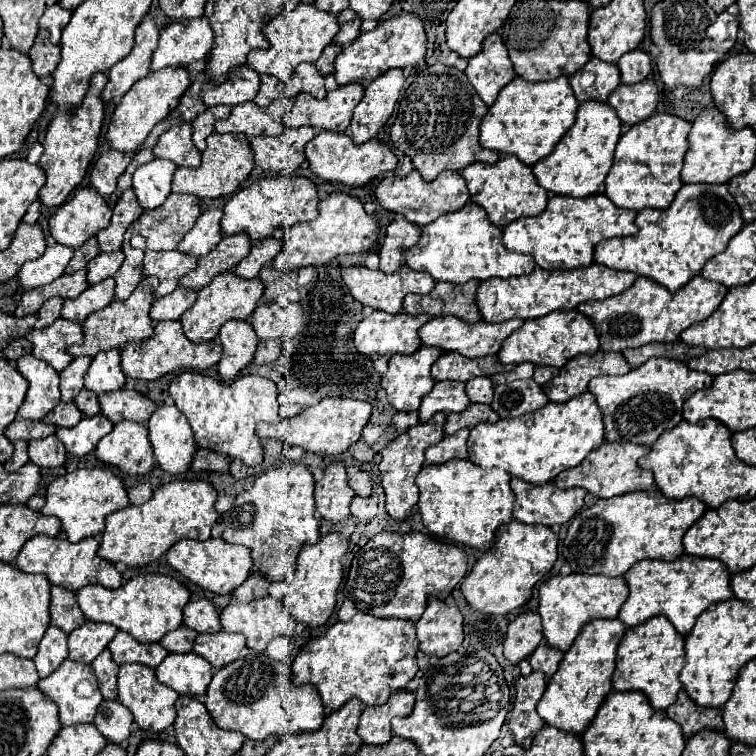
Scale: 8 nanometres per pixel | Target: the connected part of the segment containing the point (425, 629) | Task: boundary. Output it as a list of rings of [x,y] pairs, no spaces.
[[[429,597],[427,609],[417,621],[419,649],[427,655],[445,657],[457,651],[463,641],[463,615],[459,607],[451,607],[441,599]]]

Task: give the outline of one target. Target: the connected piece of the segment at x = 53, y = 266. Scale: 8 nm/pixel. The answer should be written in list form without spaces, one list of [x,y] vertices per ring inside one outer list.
[[[61,243],[49,245],[39,259],[33,259],[21,267],[17,275],[19,283],[23,285],[23,289],[35,289],[55,281],[57,277],[63,275],[65,267],[73,259],[73,253],[75,253],[73,247],[67,247]]]

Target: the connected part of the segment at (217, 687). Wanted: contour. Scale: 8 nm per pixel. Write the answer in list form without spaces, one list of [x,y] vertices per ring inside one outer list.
[[[265,655],[237,659],[221,667],[207,687],[205,707],[213,721],[229,731],[241,731],[245,737],[263,741],[267,735],[317,731],[325,719],[321,695],[313,685],[291,685],[291,667]]]

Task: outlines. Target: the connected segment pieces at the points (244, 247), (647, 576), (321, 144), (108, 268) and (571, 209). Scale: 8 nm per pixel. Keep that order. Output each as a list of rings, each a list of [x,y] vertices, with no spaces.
[[[247,233],[225,235],[223,241],[203,259],[199,259],[197,267],[179,279],[179,285],[199,291],[205,287],[217,273],[233,271],[237,263],[251,251],[251,239]]]
[[[681,555],[675,561],[643,559],[625,573],[625,581],[629,587],[629,597],[619,609],[617,617],[627,627],[641,625],[655,615],[665,615],[669,617],[669,621],[675,625],[679,633],[687,635],[693,629],[697,617],[711,603],[733,597],[727,567],[721,565],[719,559],[709,559],[709,557]]]
[[[319,131],[315,139],[311,139],[305,145],[305,155],[311,163],[313,173],[323,177],[331,183],[343,183],[349,187],[361,187],[375,179],[377,175],[385,171],[393,171],[397,167],[397,155],[379,139],[371,139],[367,143],[355,145],[353,139],[347,133],[335,133],[335,131]]]
[[[121,249],[119,251],[111,251],[111,253],[99,253],[87,265],[87,269],[89,269],[87,281],[93,285],[93,283],[99,283],[99,281],[103,281],[107,277],[113,277],[119,271],[121,263],[123,263],[123,251]]]
[[[551,195],[547,207],[537,217],[519,217],[503,229],[503,245],[517,253],[531,255],[541,269],[575,269],[593,263],[593,249],[609,237],[633,235],[637,231],[635,211],[617,209],[605,195],[573,199]]]

